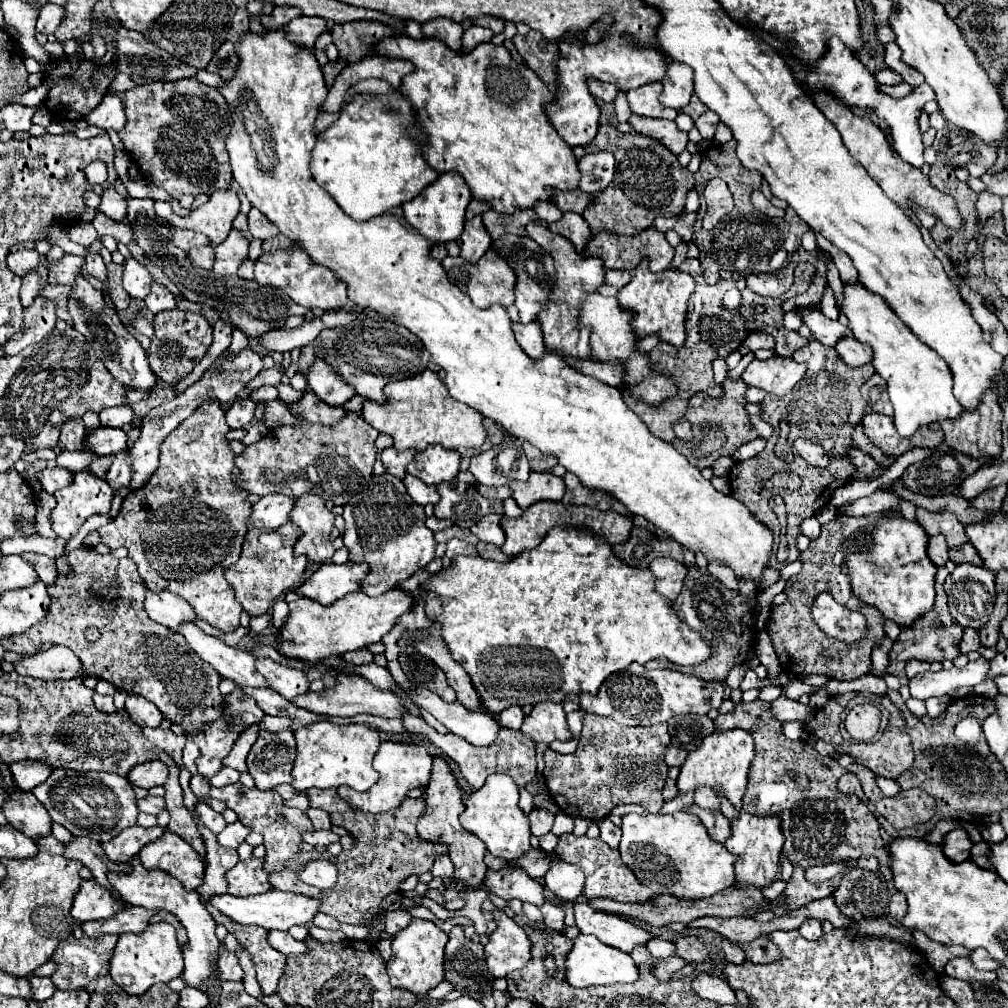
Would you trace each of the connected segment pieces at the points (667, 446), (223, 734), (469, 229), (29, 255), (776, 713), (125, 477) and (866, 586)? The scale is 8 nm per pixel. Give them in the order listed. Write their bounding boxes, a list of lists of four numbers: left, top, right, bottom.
[[219,27,773,581],[185,687,265,781],[457,217,491,263],[7,249,41,277],[771,695,815,723],[107,449,131,489],[847,517,935,627]]

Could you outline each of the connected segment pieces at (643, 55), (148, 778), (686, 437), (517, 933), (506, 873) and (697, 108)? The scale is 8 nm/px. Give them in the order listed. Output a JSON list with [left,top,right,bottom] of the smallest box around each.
[[547,35,667,145],[127,761,169,789],[673,417,691,441],[485,911,531,977],[485,867,545,907],[681,95,707,119]]

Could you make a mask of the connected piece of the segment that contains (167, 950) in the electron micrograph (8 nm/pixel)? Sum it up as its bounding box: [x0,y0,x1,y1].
[109,923,183,995]

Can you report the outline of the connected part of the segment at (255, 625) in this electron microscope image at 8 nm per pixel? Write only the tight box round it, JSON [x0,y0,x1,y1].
[249,613,271,634]

